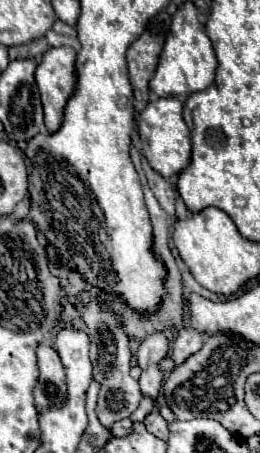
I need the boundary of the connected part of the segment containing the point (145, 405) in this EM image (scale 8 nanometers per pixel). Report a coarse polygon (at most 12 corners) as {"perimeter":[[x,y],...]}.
{"perimeter":[[148,397],[140,401],[138,409],[130,415],[130,421],[142,421],[152,409]]}

